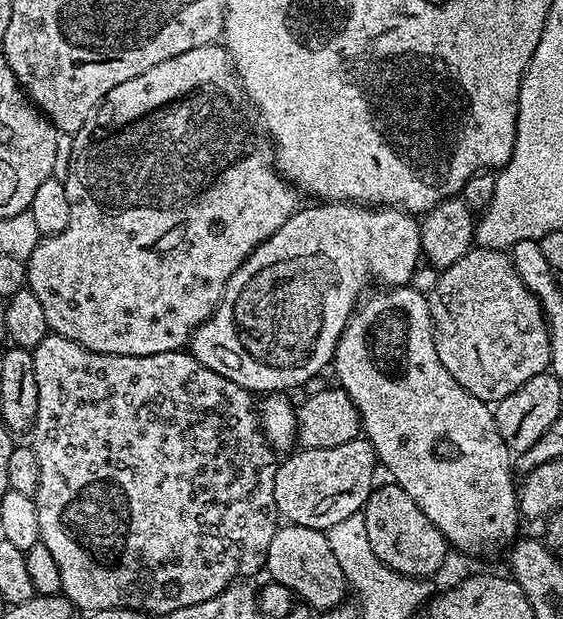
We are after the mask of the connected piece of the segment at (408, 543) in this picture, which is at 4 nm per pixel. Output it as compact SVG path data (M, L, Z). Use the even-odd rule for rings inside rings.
M393 483L379 484L371 491L362 514L364 527L368 527L368 543L372 543L372 551L376 559L383 561L392 571L403 573L405 577L430 579L435 576L433 573L445 563L446 549L448 550L446 536L434 526L432 519L428 519L428 515L424 515L424 511L420 511L420 507L416 507L412 495L408 495L408 491L404 491L400 486Z

